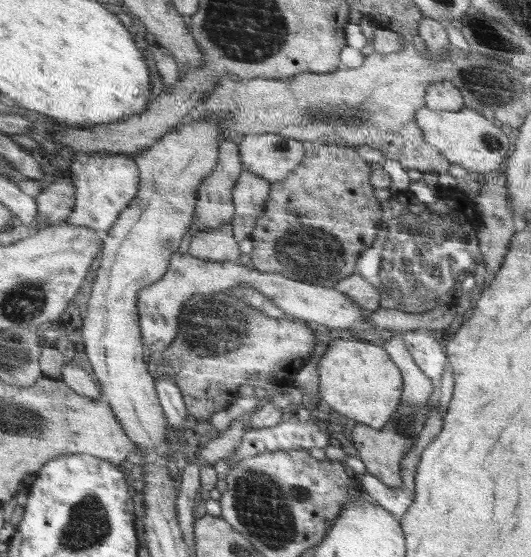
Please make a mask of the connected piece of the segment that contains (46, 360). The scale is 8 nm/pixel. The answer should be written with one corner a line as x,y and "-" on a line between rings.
60,336
56,345
43,345
40,365
42,365
44,376
63,380
62,370
66,364
76,358
75,354
74,341
68,339
67,336

